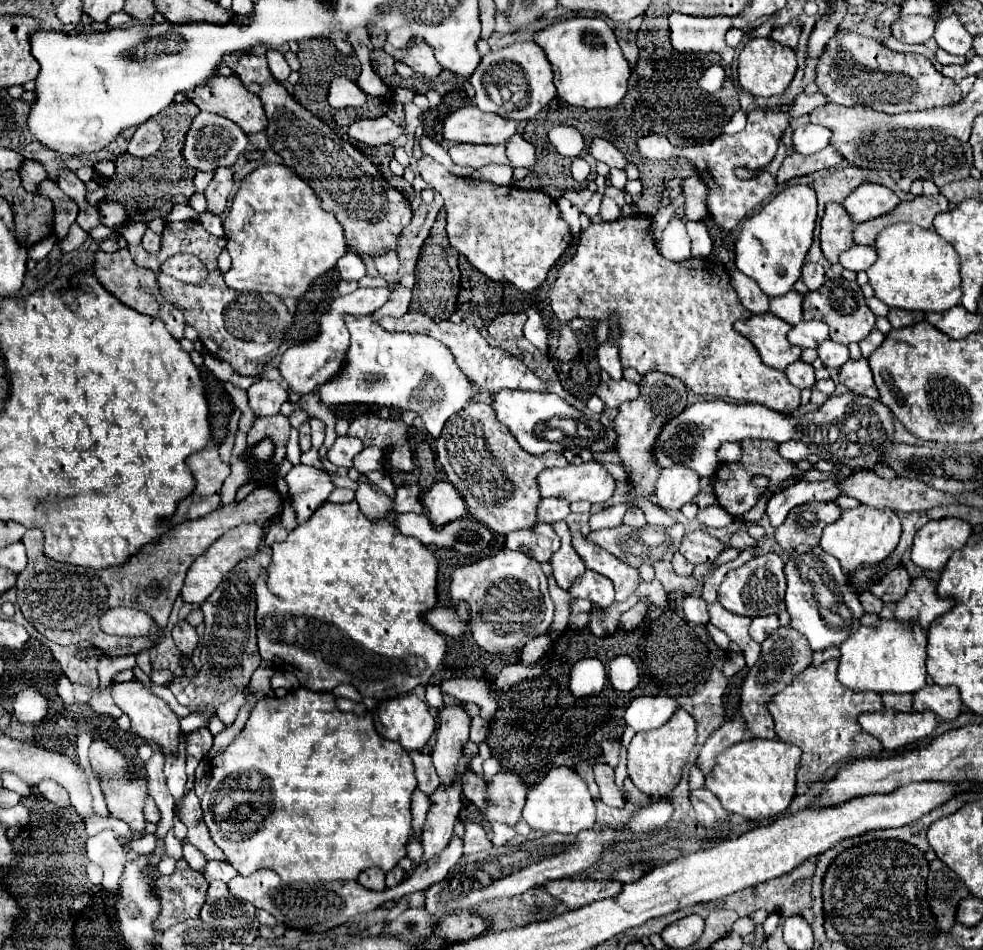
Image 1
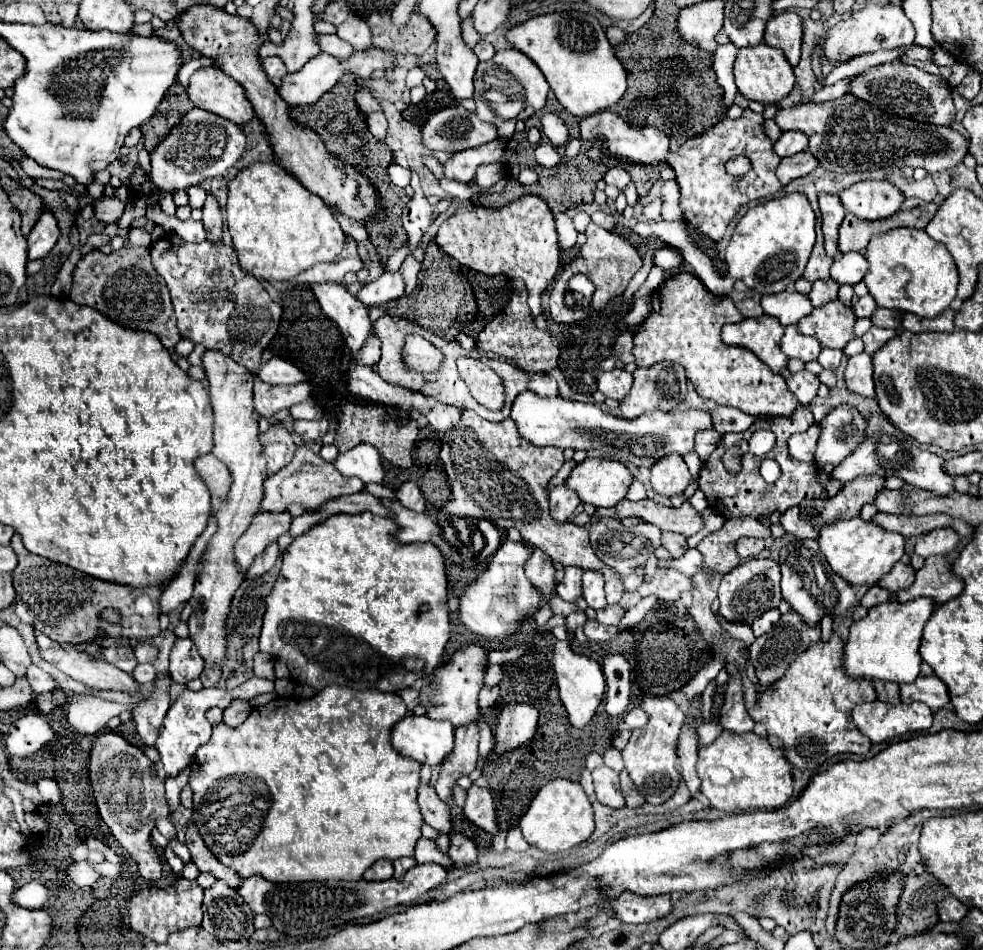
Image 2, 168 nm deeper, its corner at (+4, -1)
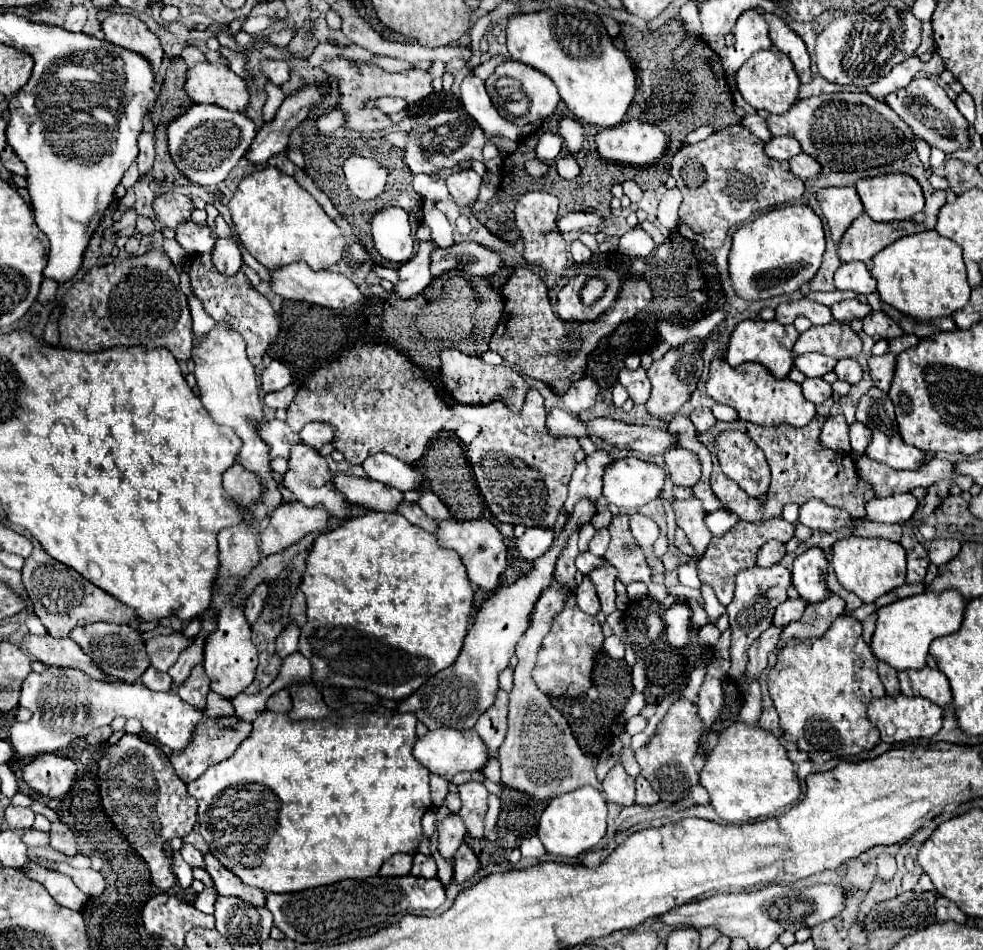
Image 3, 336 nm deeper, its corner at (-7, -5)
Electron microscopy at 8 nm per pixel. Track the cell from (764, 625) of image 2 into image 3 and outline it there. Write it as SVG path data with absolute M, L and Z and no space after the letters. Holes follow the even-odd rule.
M801 598L783 602L781 606L777 606L777 612L775 612L775 616L773 616L773 626L783 628L783 624L787 626L789 622L799 620L801 614L803 614L803 610L805 610L805 606L807 606L807 604L805 604L805 600L801 600Z

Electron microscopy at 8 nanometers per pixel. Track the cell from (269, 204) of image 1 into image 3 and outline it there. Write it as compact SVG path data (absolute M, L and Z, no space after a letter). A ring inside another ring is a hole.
M273 166L245 176L229 202L229 210L235 234L247 252L269 270L279 270L293 262L305 262L313 270L325 270L343 260L347 242L341 228L293 176L283 174Z

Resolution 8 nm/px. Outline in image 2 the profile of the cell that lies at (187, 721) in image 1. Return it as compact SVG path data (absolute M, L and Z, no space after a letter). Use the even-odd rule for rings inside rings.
M326 686L310 700L278 698L266 706L258 706L248 714L248 718L238 728L230 728L226 724L214 726L212 738L198 748L196 758L190 764L190 778L188 778L188 786L192 788L194 794L192 820L198 826L204 844L224 866L236 870L242 878L260 874L270 882L310 882L310 880L330 880L330 878L360 880L366 868L370 868L376 860L382 858L396 860L402 856L414 856L414 844L422 836L420 828L424 824L420 806L416 802L418 786L420 786L420 776L418 776L420 764L412 758L398 754L390 746L390 730L406 714L408 714L406 704L398 694L386 694L380 690L350 690L346 686ZM230 786L238 786L238 790L234 790L234 794L238 794L238 814L246 818L242 826L234 826L234 822L230 822Z

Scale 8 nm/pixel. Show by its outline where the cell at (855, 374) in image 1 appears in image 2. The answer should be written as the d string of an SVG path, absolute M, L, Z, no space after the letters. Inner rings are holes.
M862 352L858 356L852 356L848 360L846 372L844 372L846 384L852 392L858 392L866 398L874 398L874 380L872 380L872 356Z

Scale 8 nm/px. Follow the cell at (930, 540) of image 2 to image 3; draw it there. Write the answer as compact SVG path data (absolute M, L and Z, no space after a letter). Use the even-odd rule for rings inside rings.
M935 538L929 546L929 558L935 566L943 566L945 562L953 560L961 550L961 542L955 538Z

